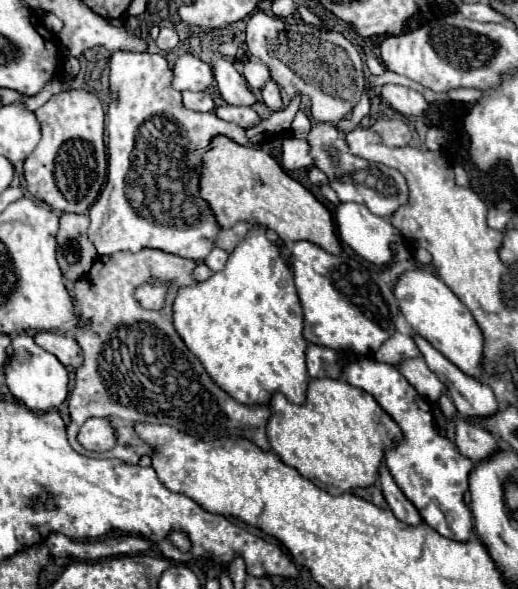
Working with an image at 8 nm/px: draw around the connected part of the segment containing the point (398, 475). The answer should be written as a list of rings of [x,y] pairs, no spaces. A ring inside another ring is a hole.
[[[341,353],[345,361],[343,379],[353,387],[359,387],[375,397],[375,401],[393,417],[401,427],[405,439],[385,453],[385,465],[391,471],[395,483],[415,503],[423,521],[433,527],[439,535],[453,541],[469,541],[473,535],[473,517],[469,505],[465,505],[463,495],[469,489],[469,473],[473,471],[473,461],[463,457],[453,441],[439,435],[433,425],[431,405],[423,399],[407,379],[393,367],[377,363],[373,357]],[[349,359],[349,363],[347,363]]]

